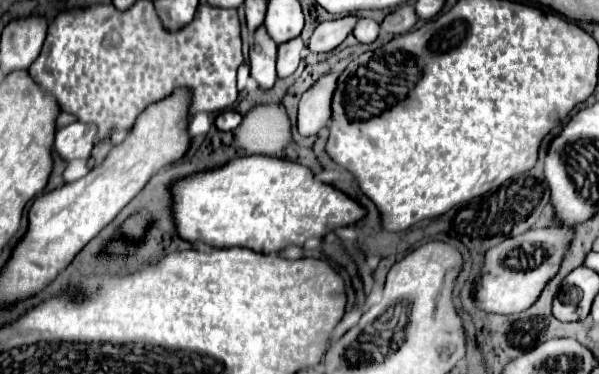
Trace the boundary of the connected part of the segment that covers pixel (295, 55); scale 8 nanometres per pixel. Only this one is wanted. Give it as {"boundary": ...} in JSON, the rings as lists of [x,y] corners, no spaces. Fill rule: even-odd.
{"boundary":[[[302,37],[278,45],[278,77],[288,77],[298,69],[302,61],[302,49],[304,49]]]}

